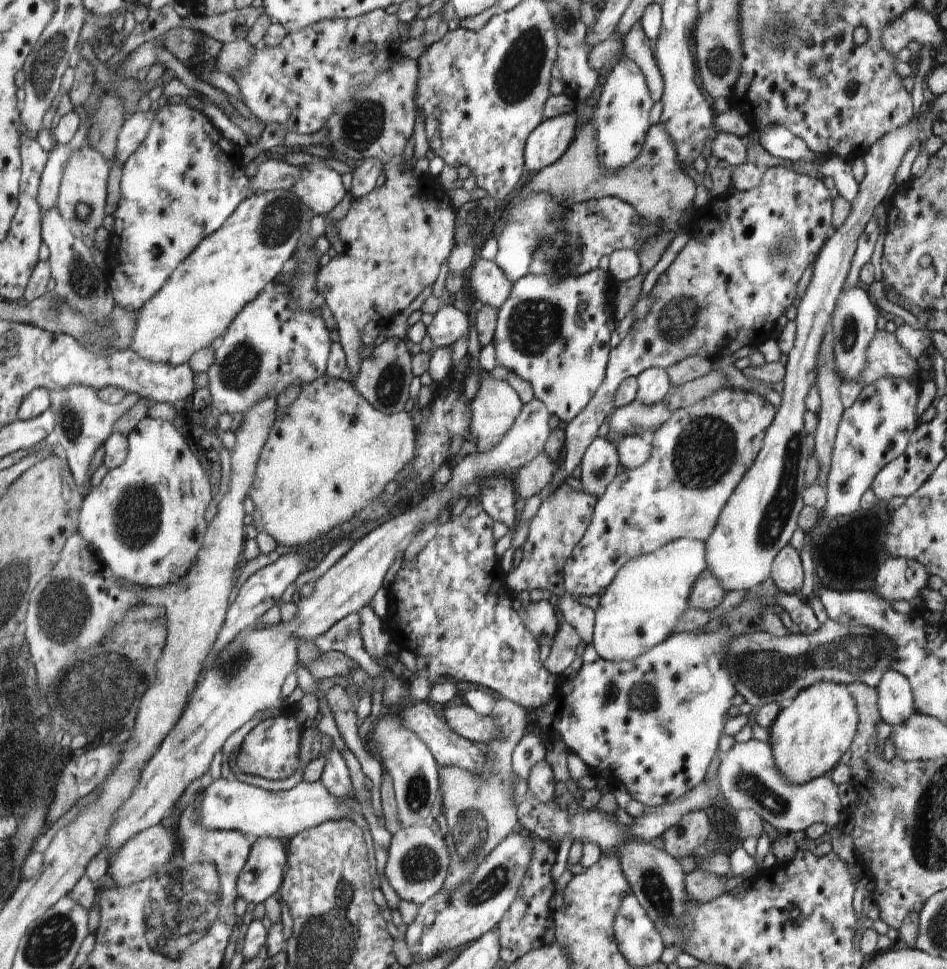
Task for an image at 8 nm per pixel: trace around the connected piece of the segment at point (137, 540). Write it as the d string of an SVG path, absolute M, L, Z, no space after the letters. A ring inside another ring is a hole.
M144 416L136 427L127 435L127 458L124 464L117 466L115 469L108 470L100 481L100 484L97 487L91 488L90 493L84 498L82 508L79 512L78 532L87 539L91 545L99 550L101 560L107 565L106 569L110 570L116 579L122 579L134 585L142 585L144 587L163 587L171 585L172 583L177 583L190 572L191 566L195 564L207 530L204 511L210 502L212 489L207 474L204 472L197 456L191 449L192 447L186 444L186 439L182 436L182 433L178 432L171 422Z

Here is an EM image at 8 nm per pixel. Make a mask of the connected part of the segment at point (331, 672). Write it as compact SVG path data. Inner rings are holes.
M328 651L311 661L309 665L302 665L310 671L316 680L330 678L331 676L346 676L358 666L354 659L340 651Z

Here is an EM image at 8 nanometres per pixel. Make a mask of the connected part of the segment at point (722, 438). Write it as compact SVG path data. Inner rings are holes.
M732 387L721 388L712 396L671 413L655 430L646 462L638 468L616 473L597 499L590 526L567 560L566 588L579 597L601 595L629 560L682 537L705 541L722 507L763 448L763 438L774 417L775 408L762 395Z

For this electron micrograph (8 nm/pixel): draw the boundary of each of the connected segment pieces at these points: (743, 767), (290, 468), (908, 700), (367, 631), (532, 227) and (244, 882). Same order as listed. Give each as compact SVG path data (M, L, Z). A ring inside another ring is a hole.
M754 737L743 743L734 743L729 750L721 753L717 778L719 792L724 795L734 812L753 810L763 821L770 822L779 833L805 831L815 822L829 824L834 828L840 820L843 807L837 786L829 776L824 775L801 785L786 782L773 761L770 743Z
M323 374L322 377L310 384L304 385L298 397L294 402L291 402L289 407L286 407L280 414L275 417L274 424L269 430L268 438L262 447L255 470L255 477L250 487L250 496L254 503L254 513L252 516L252 524L256 527L258 532L265 532L272 535L272 538L278 545L296 547L296 549L306 549L306 544L326 536L334 526L348 522L350 518L354 518L354 514L358 514L364 506L368 506L372 500L376 500L384 488L386 482L392 482L396 478L396 474L410 463L415 457L415 425L413 424L410 414L405 411L399 413L384 414L376 410L370 403L353 387L352 384L343 379L335 379L328 374Z
M888 669L881 674L875 689L877 710L886 724L904 722L916 711L913 690L908 679L894 669Z
M366 605L358 612L360 616L360 635L364 648L370 656L382 658L388 653L389 642L393 640L392 633L385 631L382 619L374 613L371 605Z
M538 193L523 200L509 212L509 220L497 238L498 251L493 261L500 267L508 281L515 283L530 272L531 260L539 248L541 230L554 213L561 214L560 204L549 195Z
M268 837L253 840L246 864L237 878L237 896L247 904L260 904L268 896L277 895L287 868L287 842Z

